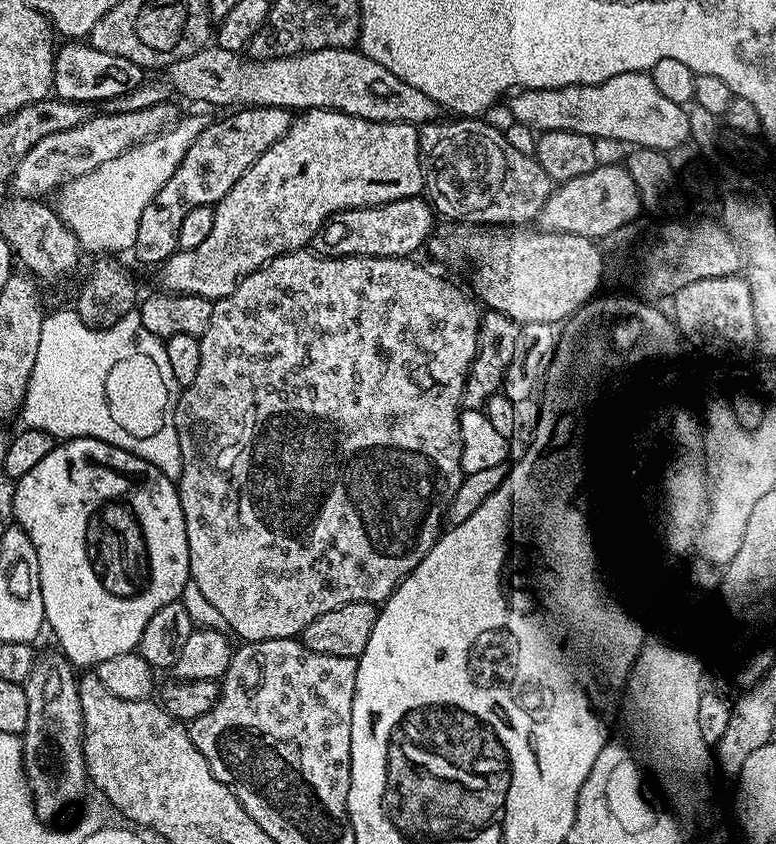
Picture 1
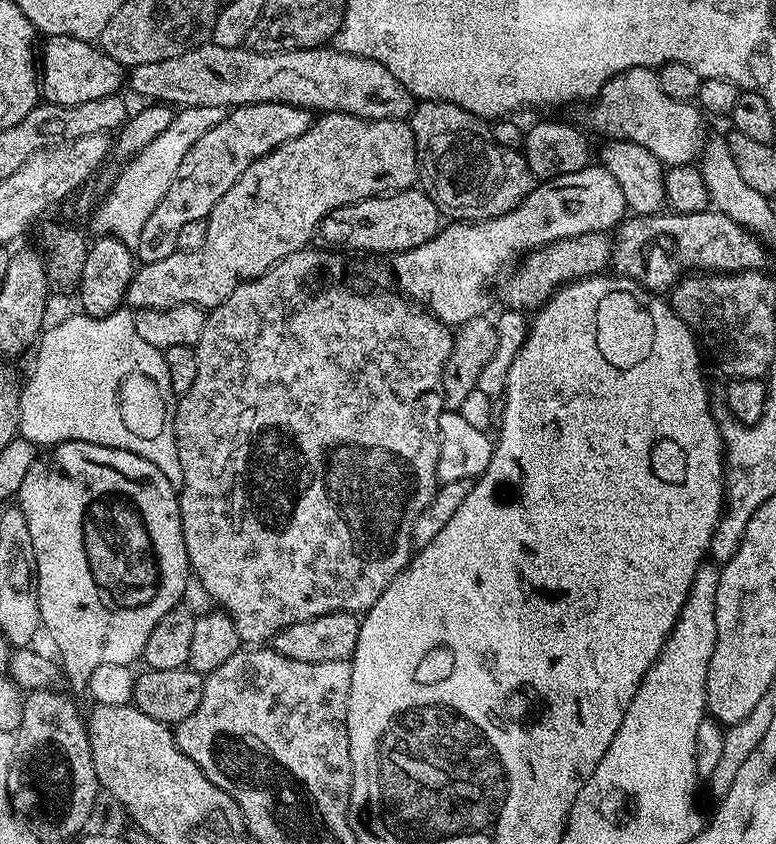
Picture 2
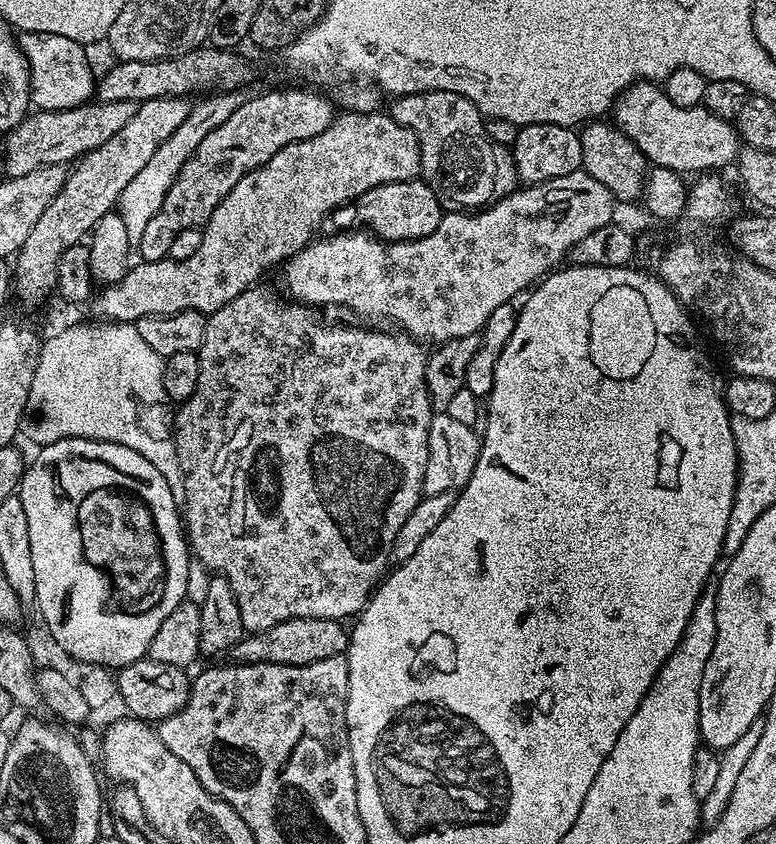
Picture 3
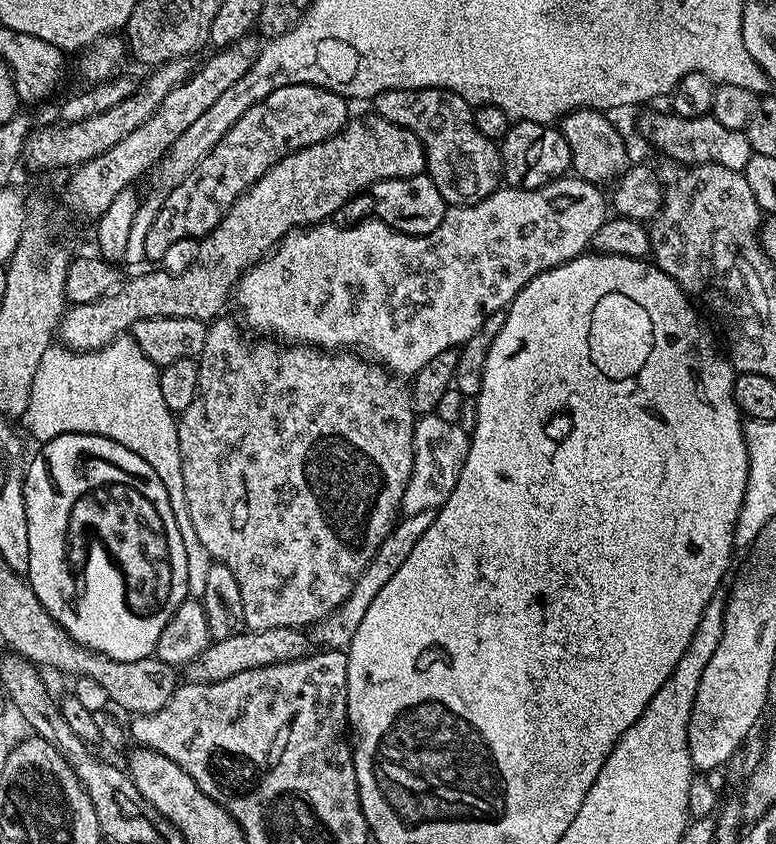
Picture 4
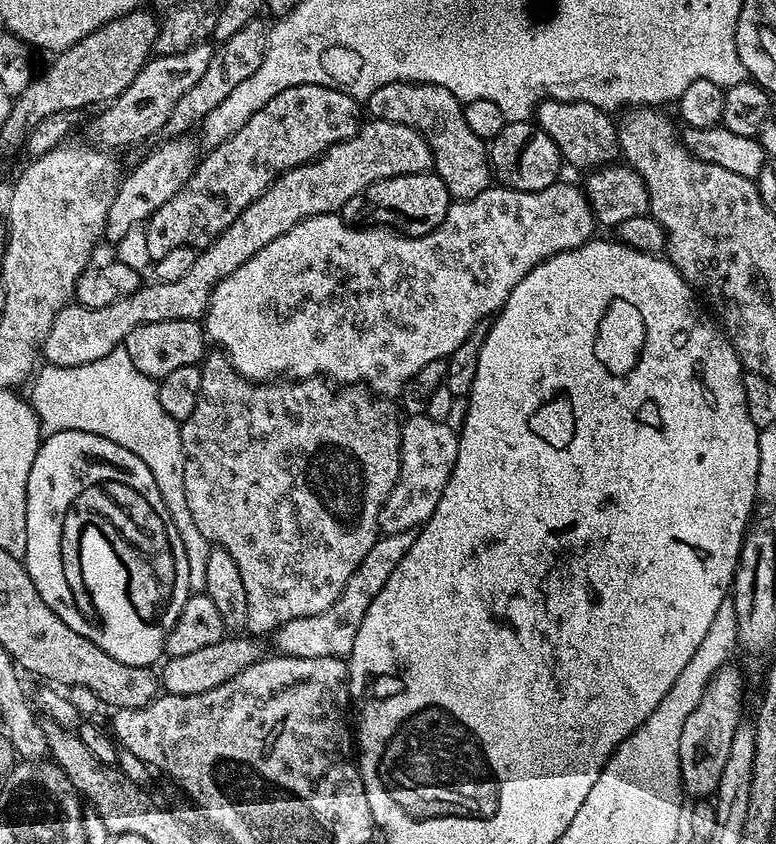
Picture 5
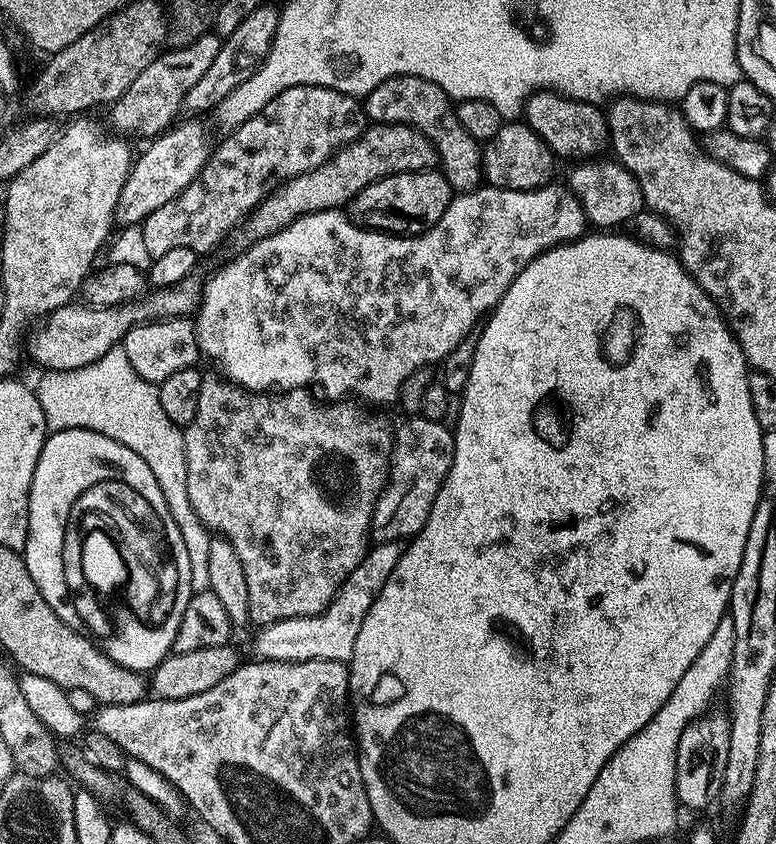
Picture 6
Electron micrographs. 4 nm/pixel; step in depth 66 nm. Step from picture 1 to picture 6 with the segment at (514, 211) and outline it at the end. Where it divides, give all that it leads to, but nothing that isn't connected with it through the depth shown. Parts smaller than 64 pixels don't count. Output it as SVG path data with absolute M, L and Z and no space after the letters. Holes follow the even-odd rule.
M392 76L363 101L369 121L378 124L410 124L435 146L439 167L450 186L457 192L473 192L482 184L482 144L458 122L453 105L434 82L417 76Z

